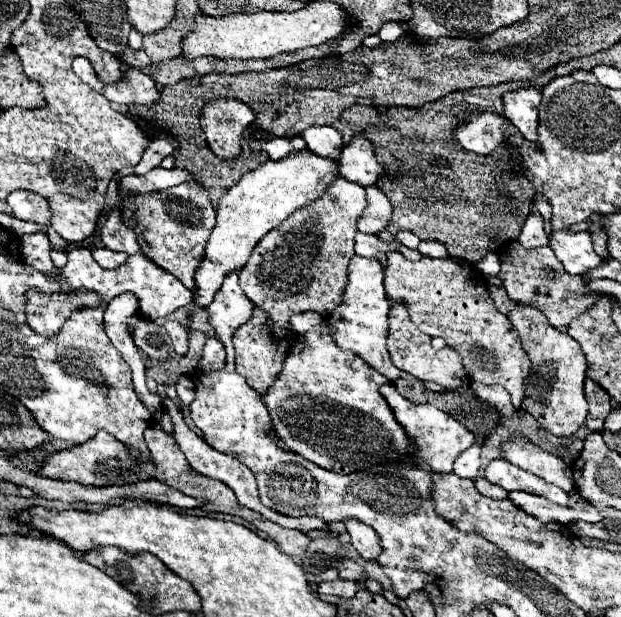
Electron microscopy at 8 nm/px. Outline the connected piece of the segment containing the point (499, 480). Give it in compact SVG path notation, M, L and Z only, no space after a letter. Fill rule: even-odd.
M492 460L486 466L484 478L490 480L496 486L502 486L504 490L522 490L536 496L544 496L550 502L568 504L570 496L562 488L556 488L554 484L548 484L546 480L540 480L538 476L532 476L530 472L524 472L522 468L516 468L514 464L508 464L506 460Z

